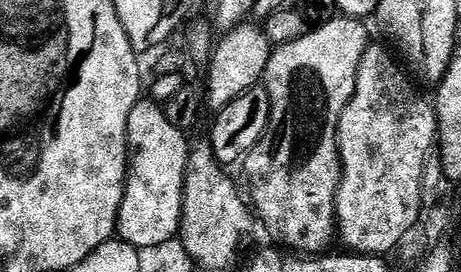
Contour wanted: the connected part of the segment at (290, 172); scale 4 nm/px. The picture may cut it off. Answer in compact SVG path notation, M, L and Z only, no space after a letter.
M337 16L331 18L326 24L322 24L314 32L302 36L293 42L286 42L277 45L272 52L272 59L268 62L268 67L262 79L263 85L268 91L272 101L272 111L268 121L268 131L262 136L262 140L249 152L247 158L242 163L242 169L248 173L248 186L252 189L250 202L258 215L259 221L281 242L284 246L289 246L289 251L299 252L304 256L320 256L332 241L338 238L338 223L336 213L336 197L339 194L342 179L342 161L340 158L340 121L344 115L345 108L350 104L350 100L356 91L356 78L360 75L360 67L366 61L364 53L368 50L368 30L365 23L359 18L349 18L347 16Z

